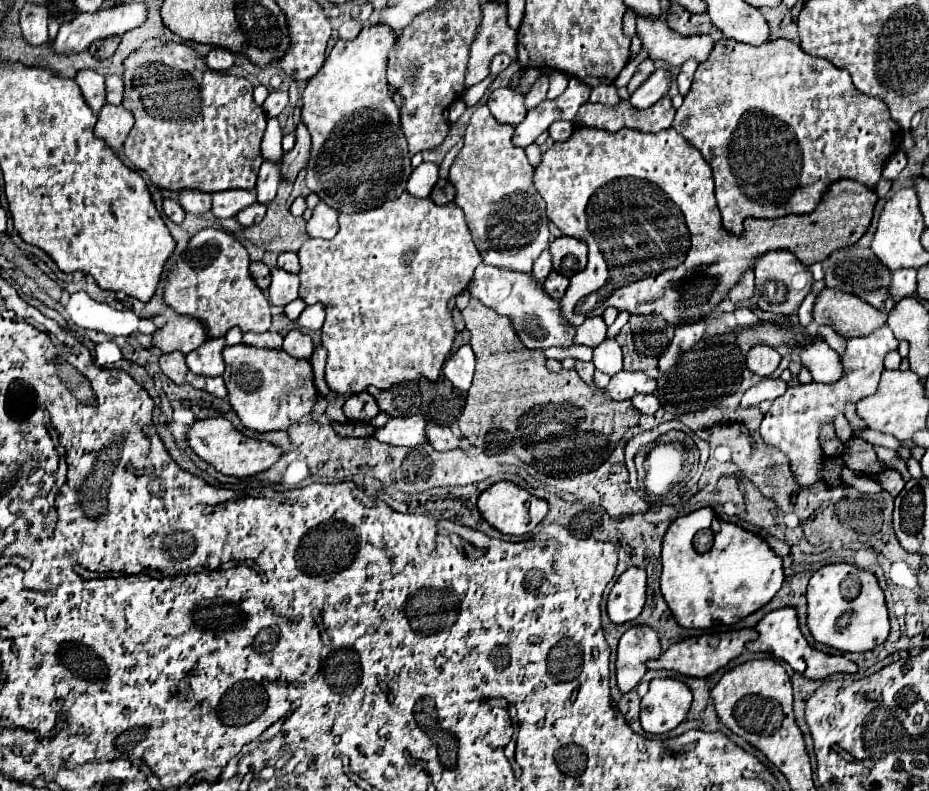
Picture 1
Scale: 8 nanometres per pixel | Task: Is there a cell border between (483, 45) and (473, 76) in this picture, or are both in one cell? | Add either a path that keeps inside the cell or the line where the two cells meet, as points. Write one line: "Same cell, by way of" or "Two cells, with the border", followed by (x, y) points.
Same cell, by way of (476, 61)

